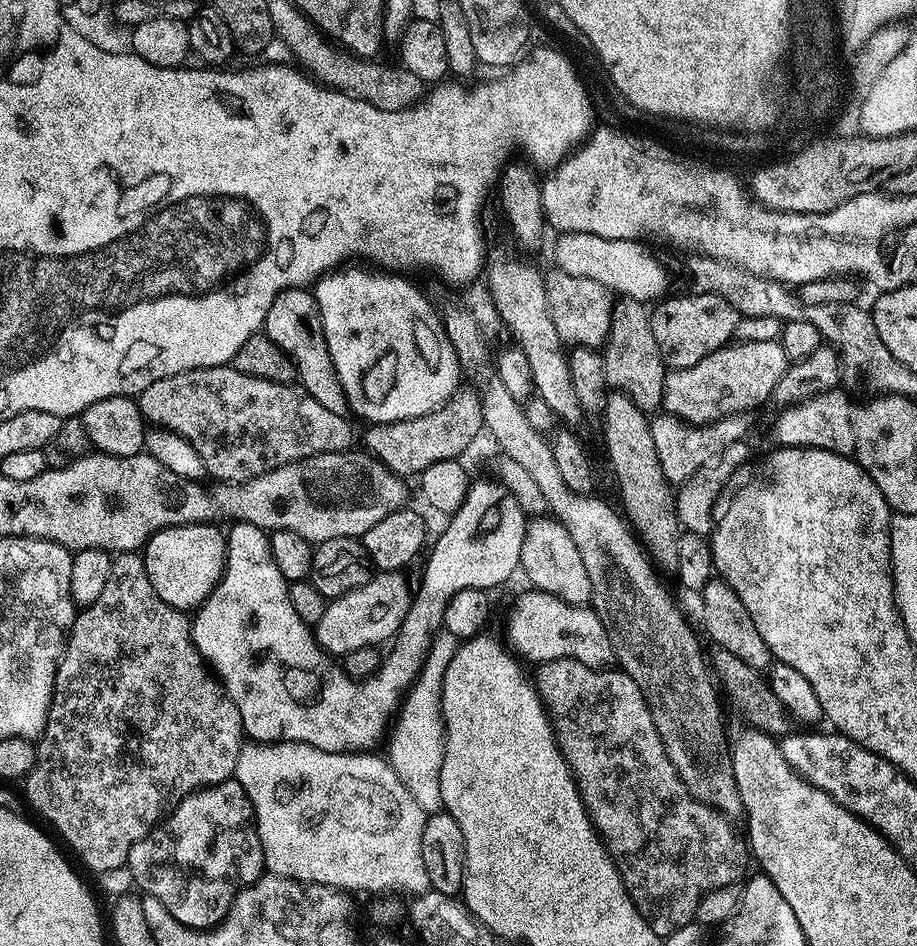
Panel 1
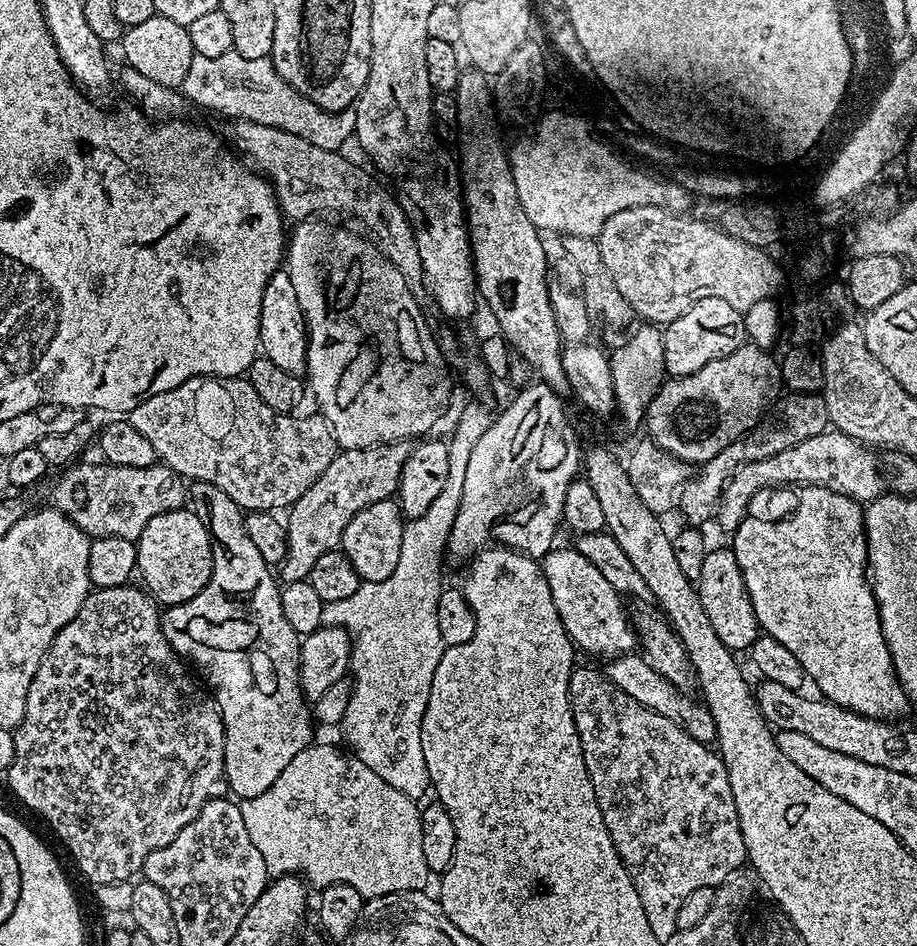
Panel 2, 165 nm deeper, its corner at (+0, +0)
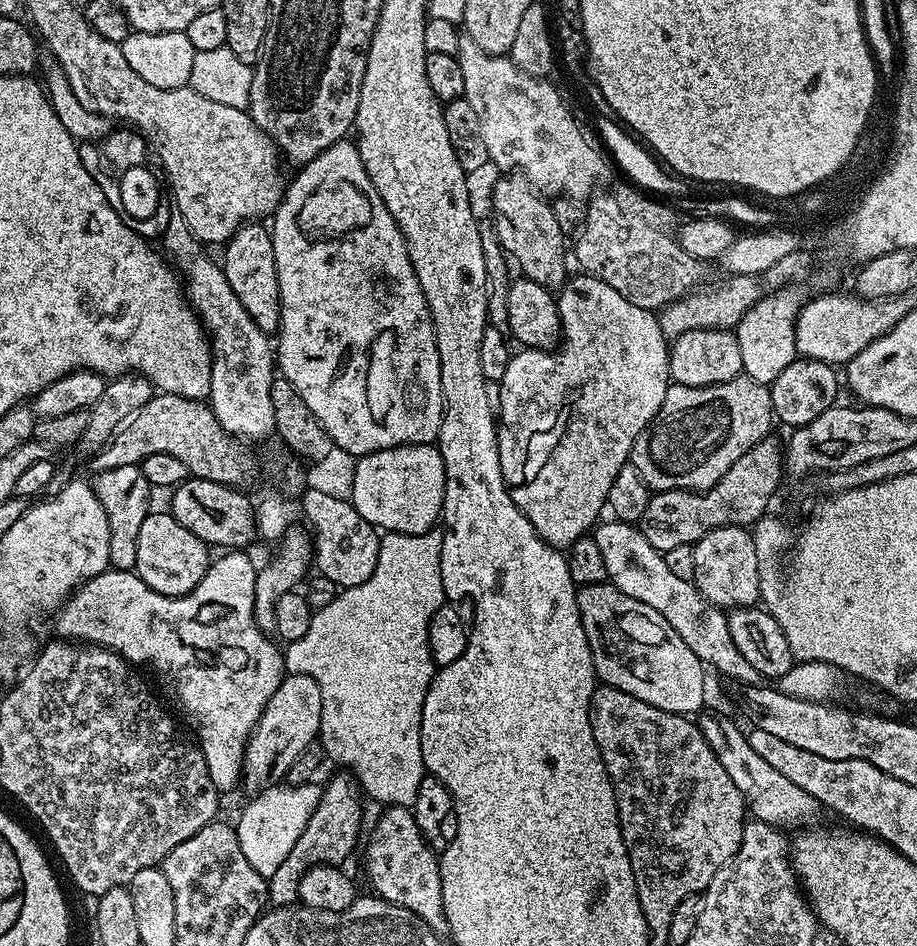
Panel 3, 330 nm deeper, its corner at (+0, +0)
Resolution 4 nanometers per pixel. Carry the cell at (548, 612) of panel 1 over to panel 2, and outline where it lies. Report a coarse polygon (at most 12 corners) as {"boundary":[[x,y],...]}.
{"boundary":[[643,655],[617,656],[608,680],[634,702],[711,745],[708,707],[666,682]]}

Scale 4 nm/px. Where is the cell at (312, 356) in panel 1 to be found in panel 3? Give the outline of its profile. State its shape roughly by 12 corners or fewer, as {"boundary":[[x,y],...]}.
{"boundary":[[246,223],[223,245],[230,289],[260,331],[280,327],[269,229]]}

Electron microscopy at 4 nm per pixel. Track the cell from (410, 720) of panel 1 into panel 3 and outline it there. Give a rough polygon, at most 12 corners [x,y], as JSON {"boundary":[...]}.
{"boundary":[[439,531],[384,532],[285,669],[318,743],[380,806],[425,776]]}

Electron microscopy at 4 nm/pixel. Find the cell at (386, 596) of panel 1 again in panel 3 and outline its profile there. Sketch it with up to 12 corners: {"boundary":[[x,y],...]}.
{"boundary":[[285,675],[244,747],[242,788],[283,781],[320,735],[322,694]]}

